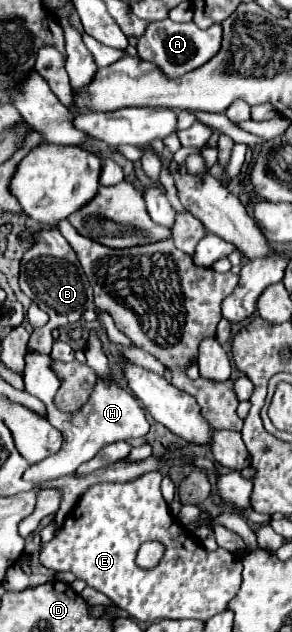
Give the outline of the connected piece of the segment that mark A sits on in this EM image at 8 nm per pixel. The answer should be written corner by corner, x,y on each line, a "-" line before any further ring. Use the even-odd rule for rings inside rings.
162,20
162,22
148,24
146,32
138,40
138,56
142,60
150,60
150,62
158,64
162,68
162,72
166,72
166,76
182,76
182,74
206,64
206,60
210,60
218,52
220,40
222,40
220,24
214,24
208,30
200,30
194,22
176,24
172,20

